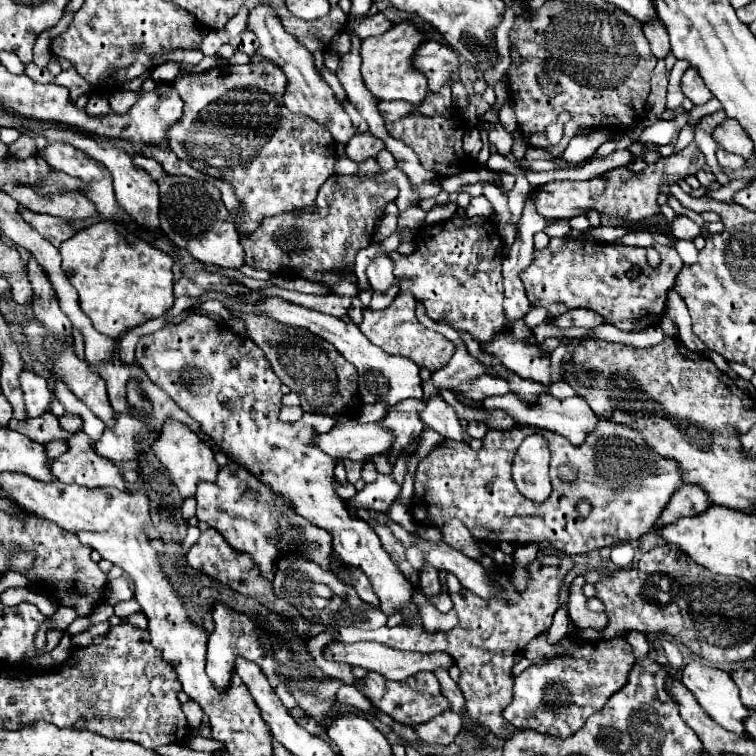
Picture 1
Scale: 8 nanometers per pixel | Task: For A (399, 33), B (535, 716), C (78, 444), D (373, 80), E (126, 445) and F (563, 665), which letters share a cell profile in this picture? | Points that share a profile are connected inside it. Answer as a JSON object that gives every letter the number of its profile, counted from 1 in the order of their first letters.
{"A":1,"B":2,"C":3,"D":1,"E":4,"F":2}

